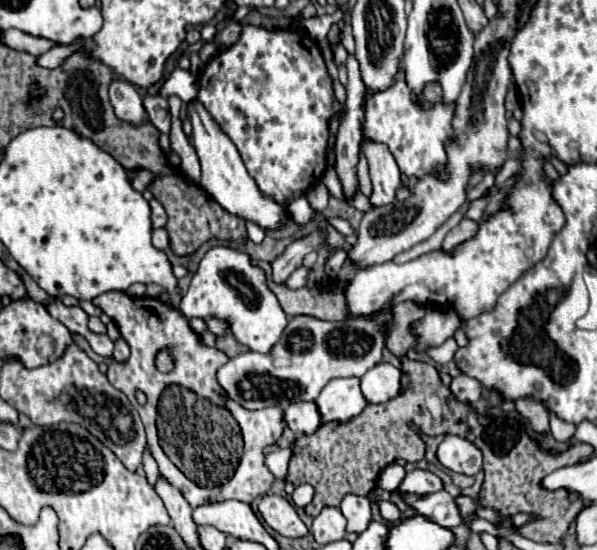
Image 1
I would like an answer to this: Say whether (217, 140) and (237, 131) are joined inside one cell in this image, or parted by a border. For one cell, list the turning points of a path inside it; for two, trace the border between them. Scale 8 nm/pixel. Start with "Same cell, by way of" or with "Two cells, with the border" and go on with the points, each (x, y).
Two cells, with the border (202, 104), (206, 107), (208, 113), (212, 115), (214, 121), (218, 123), (220, 129), (230, 137), (248, 170)

